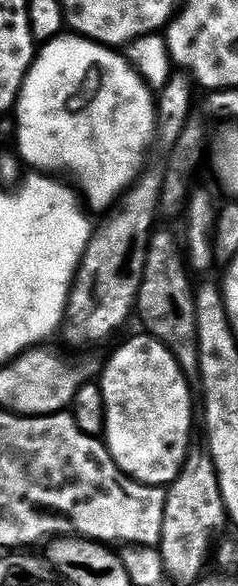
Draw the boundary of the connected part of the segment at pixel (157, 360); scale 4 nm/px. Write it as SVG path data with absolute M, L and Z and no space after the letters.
M139 333L135 339L115 349L114 356L102 371L100 386L106 410L104 442L119 469L148 487L166 487L174 483L182 472L186 454L190 452L190 434L194 431L194 399L190 396L192 385L180 369L176 357L172 357L160 340Z

